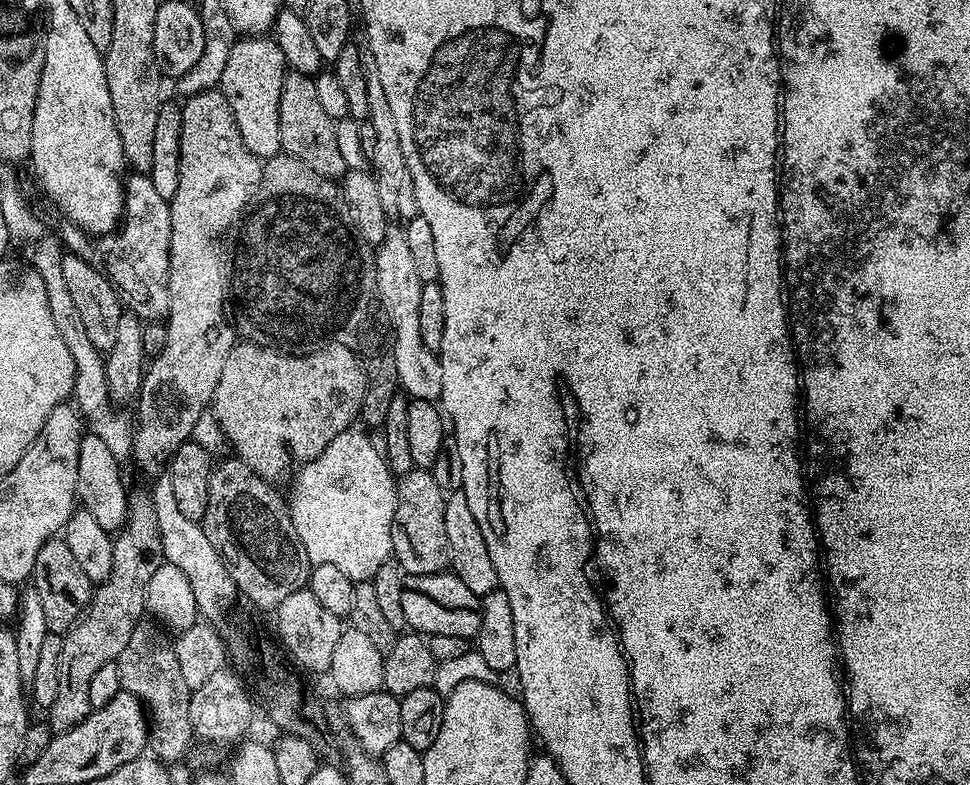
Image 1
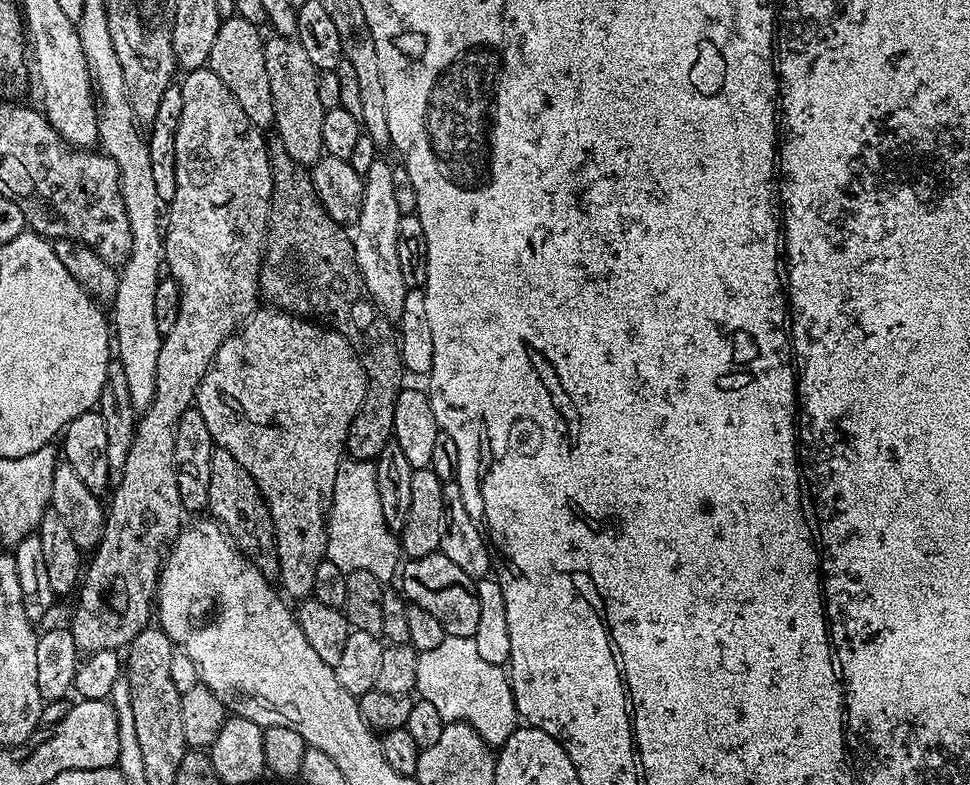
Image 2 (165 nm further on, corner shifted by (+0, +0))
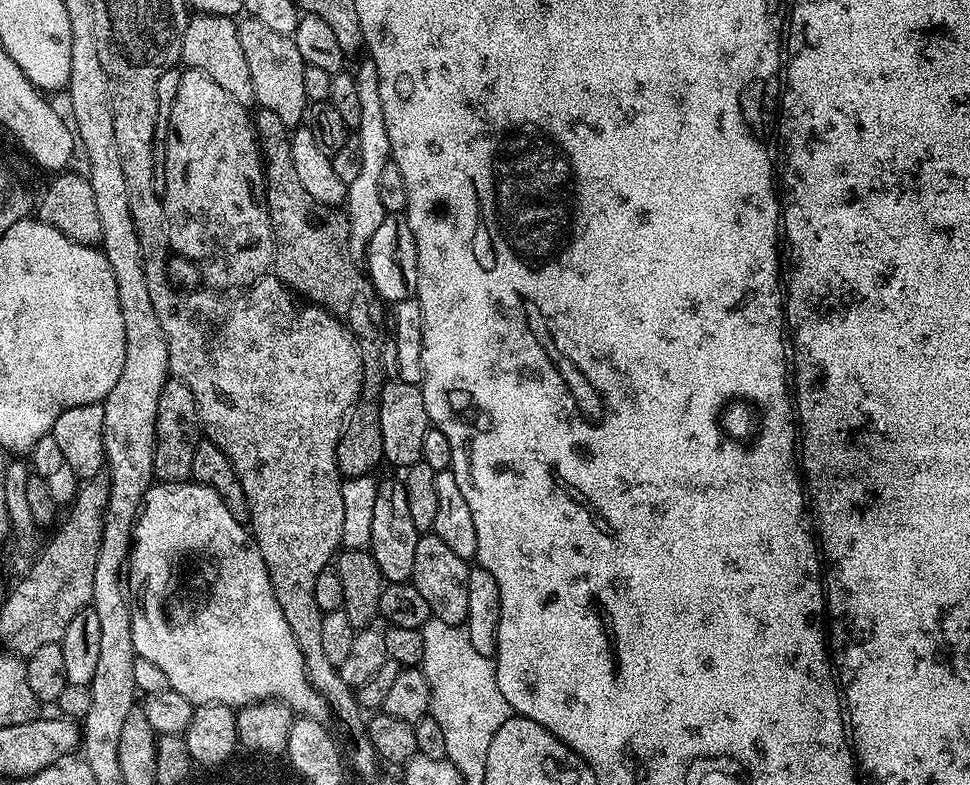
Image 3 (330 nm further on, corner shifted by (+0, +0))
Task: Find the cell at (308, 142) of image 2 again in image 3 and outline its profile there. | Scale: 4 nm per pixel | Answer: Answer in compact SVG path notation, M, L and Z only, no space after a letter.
M244 18L238 24L238 42L242 42L242 54L246 54L246 66L250 66L256 104L278 114L288 129L295 129L305 119L310 103L306 98L305 63L295 39L268 29L263 22Z

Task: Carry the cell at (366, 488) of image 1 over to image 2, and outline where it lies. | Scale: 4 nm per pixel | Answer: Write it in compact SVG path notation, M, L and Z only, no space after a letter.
M341 459L334 478L332 495L326 504L328 541L326 559L334 562L344 573L370 570L382 582L397 575L402 564L402 549L397 533L386 526L382 518L382 498L378 498L376 466L371 460Z

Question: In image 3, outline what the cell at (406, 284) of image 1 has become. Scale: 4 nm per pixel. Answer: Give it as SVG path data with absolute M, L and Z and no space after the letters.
M364 58L357 68L354 68L356 85L358 86L358 99L362 106L362 122L354 130L358 142L362 146L362 170L354 182L347 184L348 199L346 201L346 215L348 217L348 253L353 258L360 258L368 251L370 238L374 238L374 230L382 226L385 210L382 198L378 194L378 182L382 169L392 154L390 134L386 130L386 118L382 114L382 94L378 86L378 66L370 58Z

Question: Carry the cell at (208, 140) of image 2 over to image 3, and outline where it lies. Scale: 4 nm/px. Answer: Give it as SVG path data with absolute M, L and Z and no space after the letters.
M188 68L181 71L178 94L174 106L170 106L166 139L162 144L162 162L166 166L162 199L170 222L171 251L194 260L201 281L209 289L239 290L255 284L273 267L276 241L272 238L268 202L264 198L264 162L249 109L234 102L210 74Z

